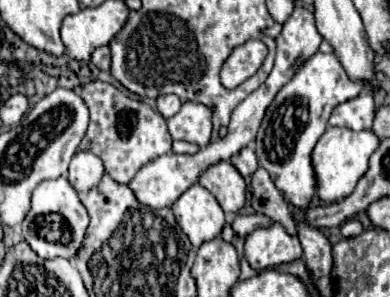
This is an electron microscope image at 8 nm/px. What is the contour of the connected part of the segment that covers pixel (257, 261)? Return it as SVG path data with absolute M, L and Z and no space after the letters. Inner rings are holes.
M272 221L270 227L258 227L246 237L244 257L256 271L264 271L300 259L302 247L296 235L288 235L280 223Z

